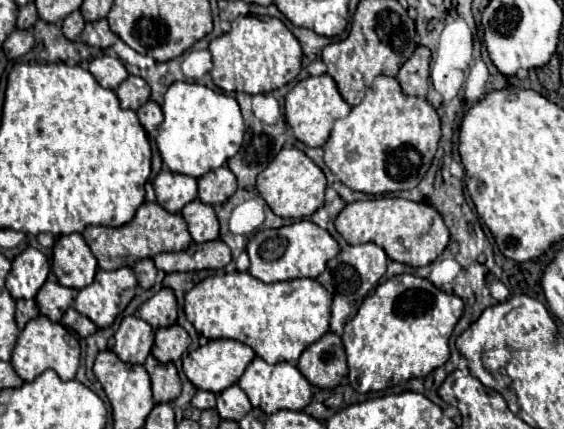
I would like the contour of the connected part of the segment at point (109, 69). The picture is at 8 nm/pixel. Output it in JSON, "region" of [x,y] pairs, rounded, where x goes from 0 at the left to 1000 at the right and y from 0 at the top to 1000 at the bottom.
{"region":[[[199,131],[167,135],[160,145],[160,168],[174,186],[177,200],[199,205],[199,210],[206,210],[209,196],[220,191],[223,177],[227,177],[223,154],[213,145],[213,135],[199,135]]]}

